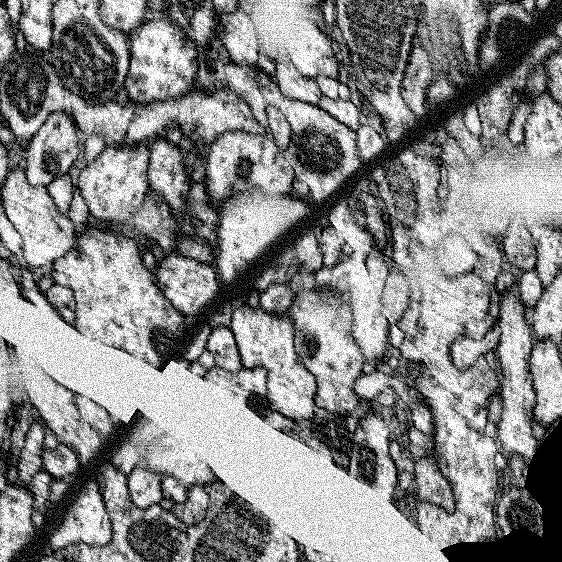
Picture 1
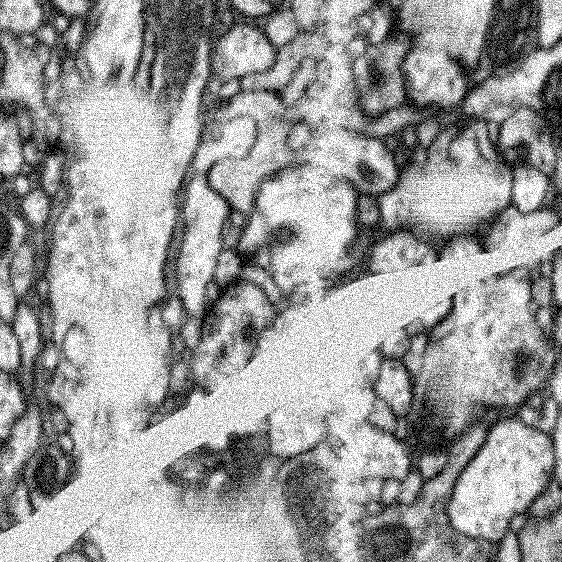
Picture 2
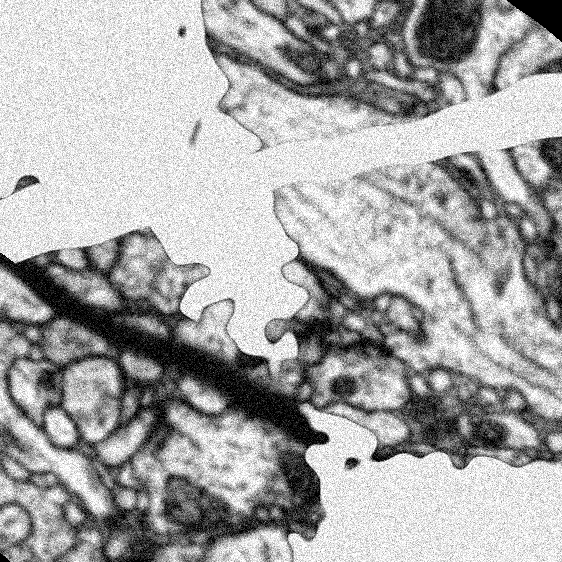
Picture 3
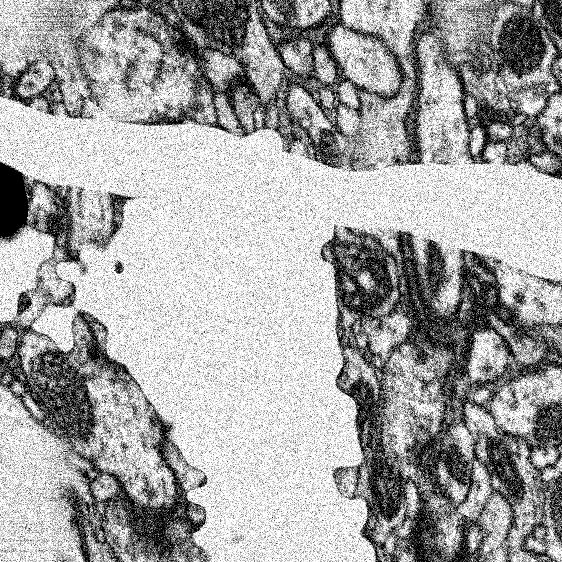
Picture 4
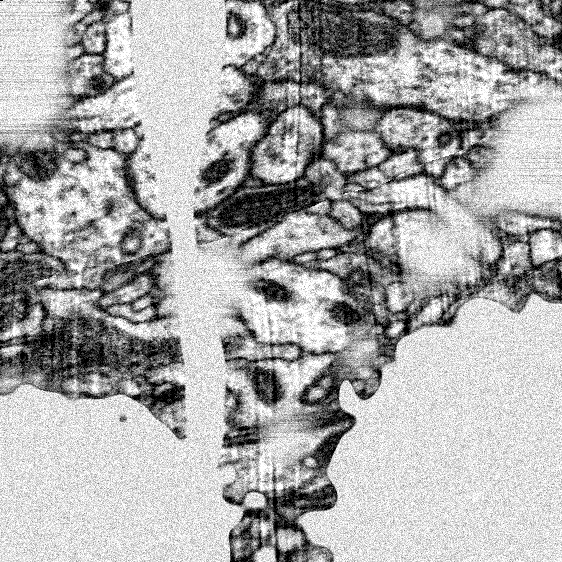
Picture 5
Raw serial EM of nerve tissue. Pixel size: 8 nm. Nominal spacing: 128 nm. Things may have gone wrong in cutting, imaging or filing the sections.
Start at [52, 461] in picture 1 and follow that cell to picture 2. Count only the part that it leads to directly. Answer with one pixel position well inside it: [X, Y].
[544, 419]

